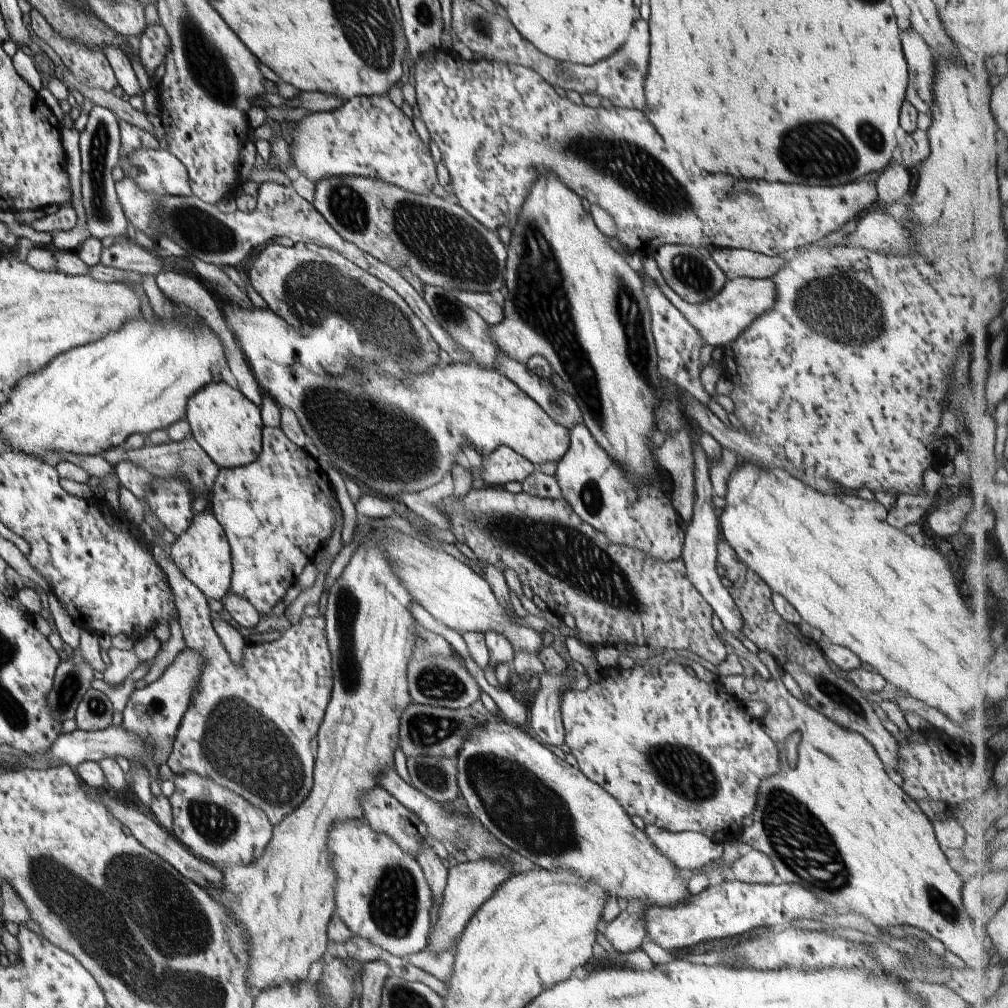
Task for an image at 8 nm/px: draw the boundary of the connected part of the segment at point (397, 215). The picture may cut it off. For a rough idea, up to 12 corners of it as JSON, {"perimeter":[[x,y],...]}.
{"perimeter":[[328,175],[313,205],[424,285],[491,293],[506,245],[456,199]]}

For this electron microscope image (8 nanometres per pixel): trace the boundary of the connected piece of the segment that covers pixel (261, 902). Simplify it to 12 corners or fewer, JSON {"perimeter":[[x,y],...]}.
{"perimeter":[[362,543],[324,614],[313,787],[206,889],[255,997],[306,979],[335,912],[335,823],[395,768],[415,602]]}

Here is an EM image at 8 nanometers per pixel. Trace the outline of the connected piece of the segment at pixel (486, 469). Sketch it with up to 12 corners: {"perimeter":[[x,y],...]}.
{"perimeter":[[506,445],[484,455],[485,484],[522,482],[536,466]]}

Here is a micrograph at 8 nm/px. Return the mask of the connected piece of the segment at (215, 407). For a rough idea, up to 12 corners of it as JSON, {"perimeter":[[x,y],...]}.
{"perimeter":[[224,381],[187,402],[196,442],[220,469],[254,462],[261,407]]}

